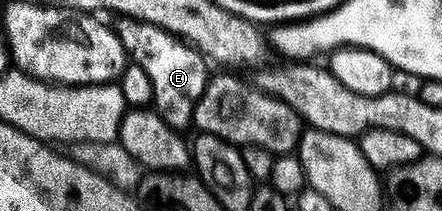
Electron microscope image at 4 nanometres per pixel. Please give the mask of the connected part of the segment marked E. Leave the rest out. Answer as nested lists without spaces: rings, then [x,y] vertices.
[[[120,17],[115,21],[116,36],[128,51],[131,62],[146,69],[146,77],[150,77],[154,85],[152,103],[155,112],[173,129],[189,126],[198,97],[202,97],[210,78],[209,64],[204,56],[192,44],[185,43],[177,35],[171,35],[166,29],[153,23],[143,23],[141,19],[127,17]]]

